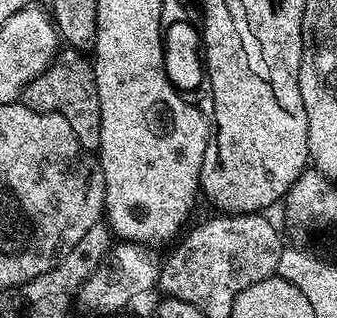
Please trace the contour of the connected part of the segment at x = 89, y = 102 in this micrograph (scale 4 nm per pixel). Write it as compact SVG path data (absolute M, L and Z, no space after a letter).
M60 49L48 67L24 87L21 101L31 110L65 116L84 150L95 152L101 144L101 100L97 96L95 67L83 58L86 57L80 51Z

